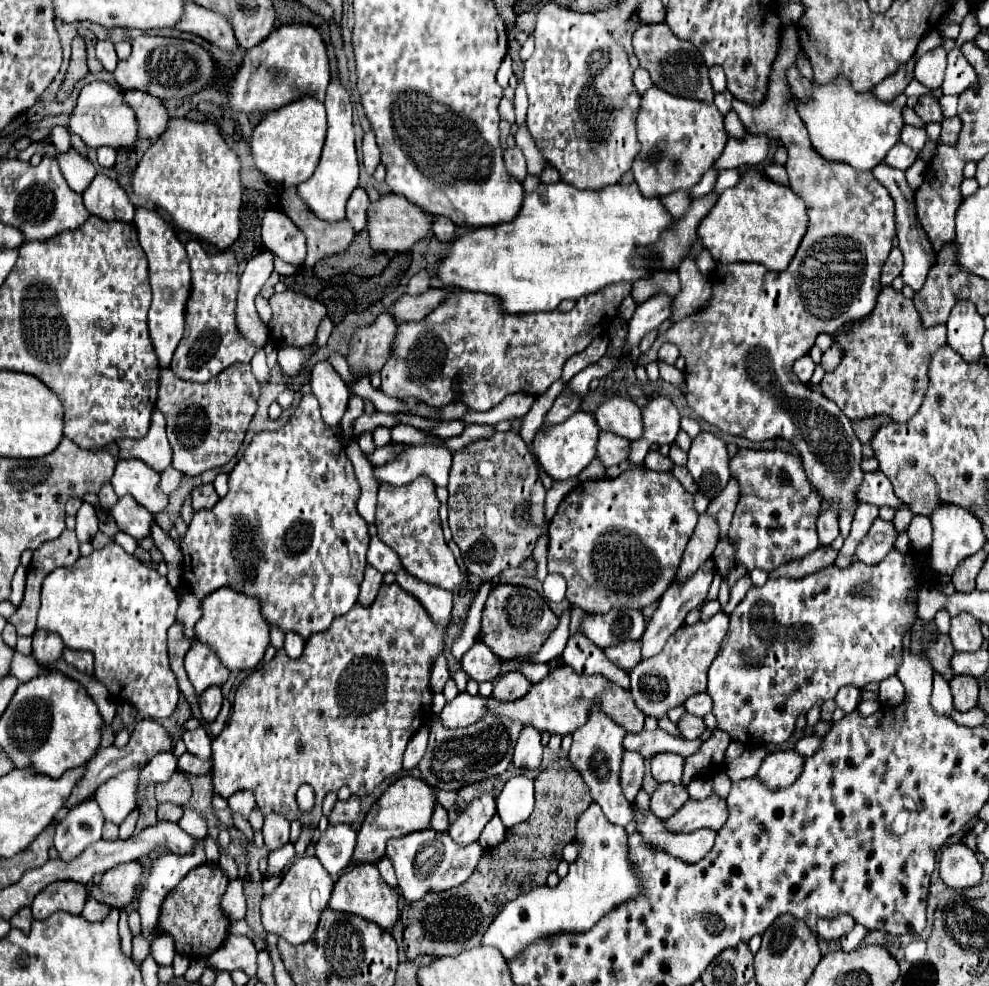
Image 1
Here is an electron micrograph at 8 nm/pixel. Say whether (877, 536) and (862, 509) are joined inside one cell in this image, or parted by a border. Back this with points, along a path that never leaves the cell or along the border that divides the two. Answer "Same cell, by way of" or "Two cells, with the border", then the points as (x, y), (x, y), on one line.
Two cells, with the border (853, 558), (855, 550), (859, 545), (859, 542), (865, 537), (865, 534), (867, 534), (867, 532), (871, 529), (873, 522), (879, 517)

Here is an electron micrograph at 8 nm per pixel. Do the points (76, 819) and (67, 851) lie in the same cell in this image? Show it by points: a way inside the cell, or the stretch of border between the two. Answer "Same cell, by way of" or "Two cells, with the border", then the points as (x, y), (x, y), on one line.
Same cell, by way of (69, 849)

